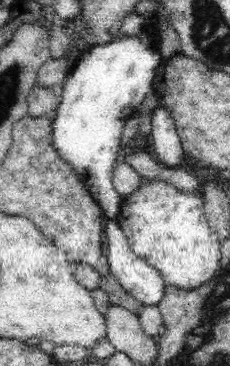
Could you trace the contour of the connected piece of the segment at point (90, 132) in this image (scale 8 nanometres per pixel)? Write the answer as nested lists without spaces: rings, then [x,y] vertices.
[[[148,34],[126,38],[119,35],[112,41],[96,44],[81,52],[78,60],[69,67],[69,73],[61,84],[62,93],[54,111],[54,148],[58,148],[58,156],[70,164],[82,180],[86,180],[86,192],[98,200],[98,208],[108,221],[114,221],[121,207],[122,197],[113,187],[113,170],[118,162],[118,150],[121,148],[122,130],[126,120],[138,111],[142,100],[148,92],[154,91],[154,78],[163,63],[160,52],[154,48],[154,40]]]

